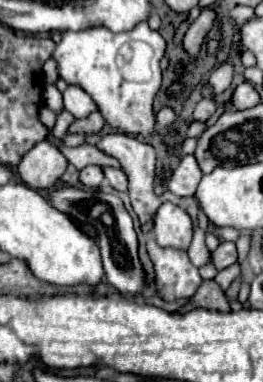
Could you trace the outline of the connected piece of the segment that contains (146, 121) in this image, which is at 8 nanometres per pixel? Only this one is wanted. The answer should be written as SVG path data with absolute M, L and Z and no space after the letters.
M142 21L126 33L112 33L102 25L82 31L64 31L56 43L52 59L58 63L58 73L68 85L82 87L94 99L110 127L122 133L150 137L156 127L152 103L162 85L160 61L164 51L164 37Z

